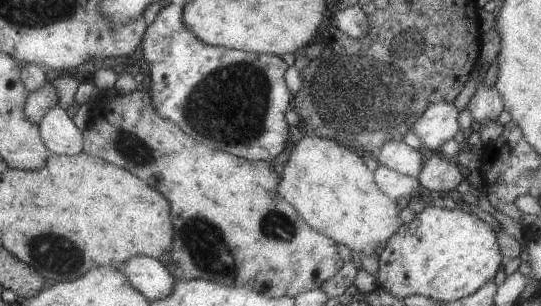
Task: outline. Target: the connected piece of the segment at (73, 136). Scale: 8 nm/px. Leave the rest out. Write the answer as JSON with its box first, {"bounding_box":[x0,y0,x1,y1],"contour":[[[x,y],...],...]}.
{"bounding_box":[37,103,83,156],"contour":[[[57,103],[47,110],[37,124],[43,144],[50,153],[73,156],[81,152],[83,144],[81,131]]]}

